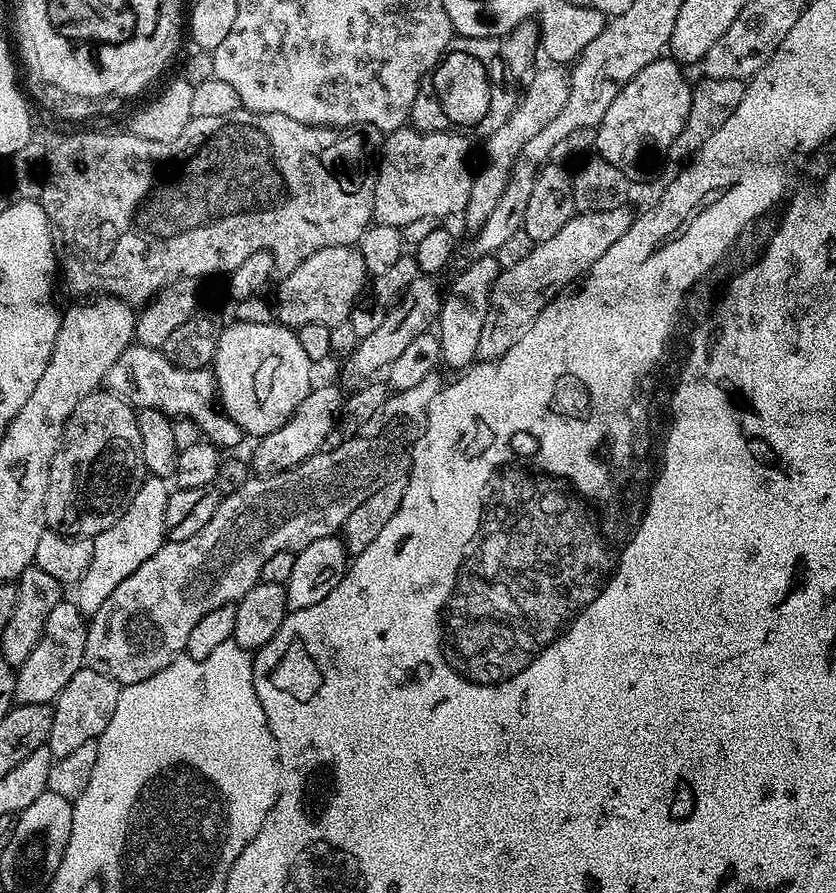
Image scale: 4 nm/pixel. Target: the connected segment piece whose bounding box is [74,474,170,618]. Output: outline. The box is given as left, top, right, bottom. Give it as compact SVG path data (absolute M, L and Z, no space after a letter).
M145 475L142 486L138 486L138 494L116 517L110 530L102 530L92 540L94 558L90 558L90 566L86 566L86 574L82 574L79 584L74 588L76 605L91 618L95 612L118 590L121 582L126 582L146 558L154 558L158 550L166 542L166 502L170 484L163 476Z

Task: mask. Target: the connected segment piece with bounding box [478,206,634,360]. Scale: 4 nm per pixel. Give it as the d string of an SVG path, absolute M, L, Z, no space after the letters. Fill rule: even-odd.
M631 207L614 210L582 212L570 218L554 238L546 238L541 244L533 243L530 254L518 262L518 266L503 269L492 284L488 299L486 318L482 322L482 338L478 338L480 360L496 360L532 325L534 318L548 303L565 291L573 282L579 281L585 272L630 230L634 219ZM572 280L572 281L571 281ZM569 283L569 284L568 284Z

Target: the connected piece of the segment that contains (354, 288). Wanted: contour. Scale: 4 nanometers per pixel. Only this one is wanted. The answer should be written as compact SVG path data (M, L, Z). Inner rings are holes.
M326 246L326 250L318 250L318 254L310 254L302 266L296 267L290 275L279 282L280 289L274 299L274 316L285 328L293 330L306 326L310 322L319 324L340 324L347 320L350 310L361 299L366 281L370 274L366 270L366 262L362 262L362 254L356 246Z

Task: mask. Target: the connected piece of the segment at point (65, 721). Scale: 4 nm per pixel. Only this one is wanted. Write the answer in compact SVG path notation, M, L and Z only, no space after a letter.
M87 666L80 668L78 674L74 674L66 686L62 686L52 704L54 726L50 726L50 738L46 745L56 760L66 758L66 754L78 750L78 746L86 742L99 741L106 726L110 726L110 718L114 718L121 687L117 680L106 678L106 674L98 674L98 670Z

